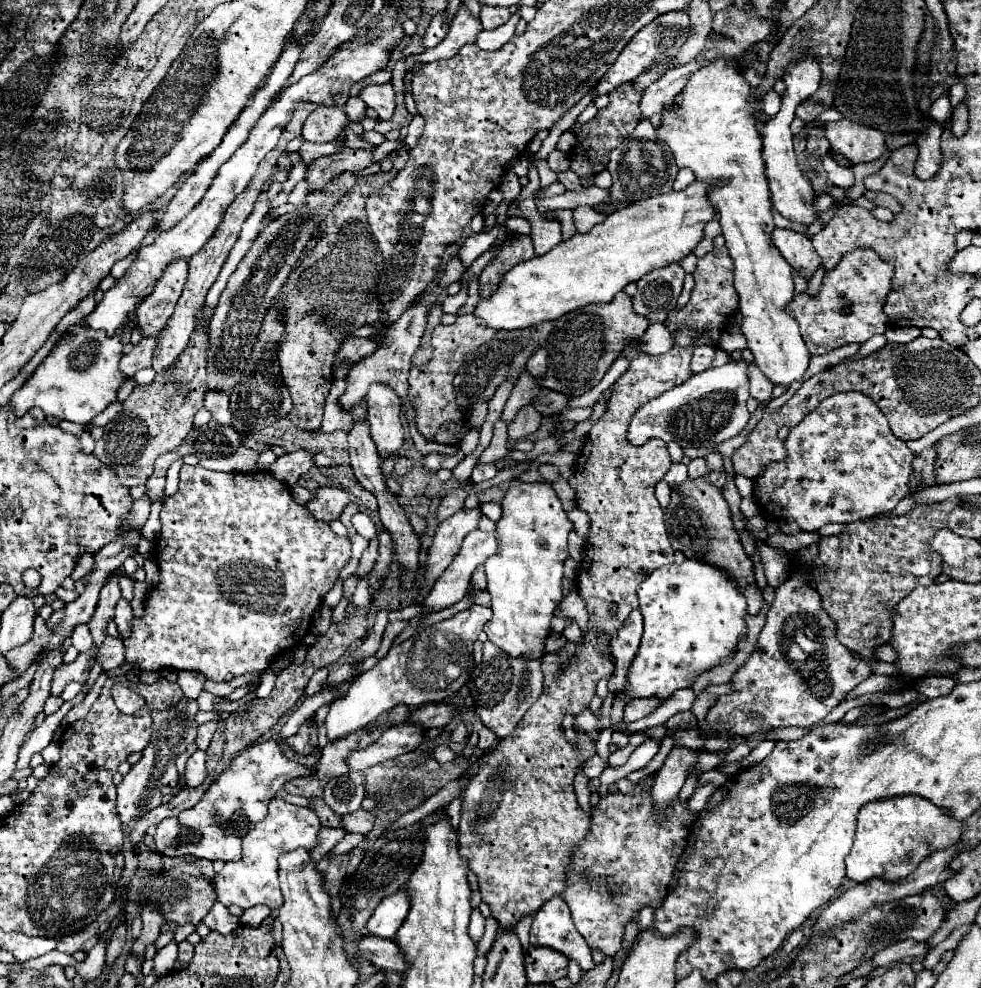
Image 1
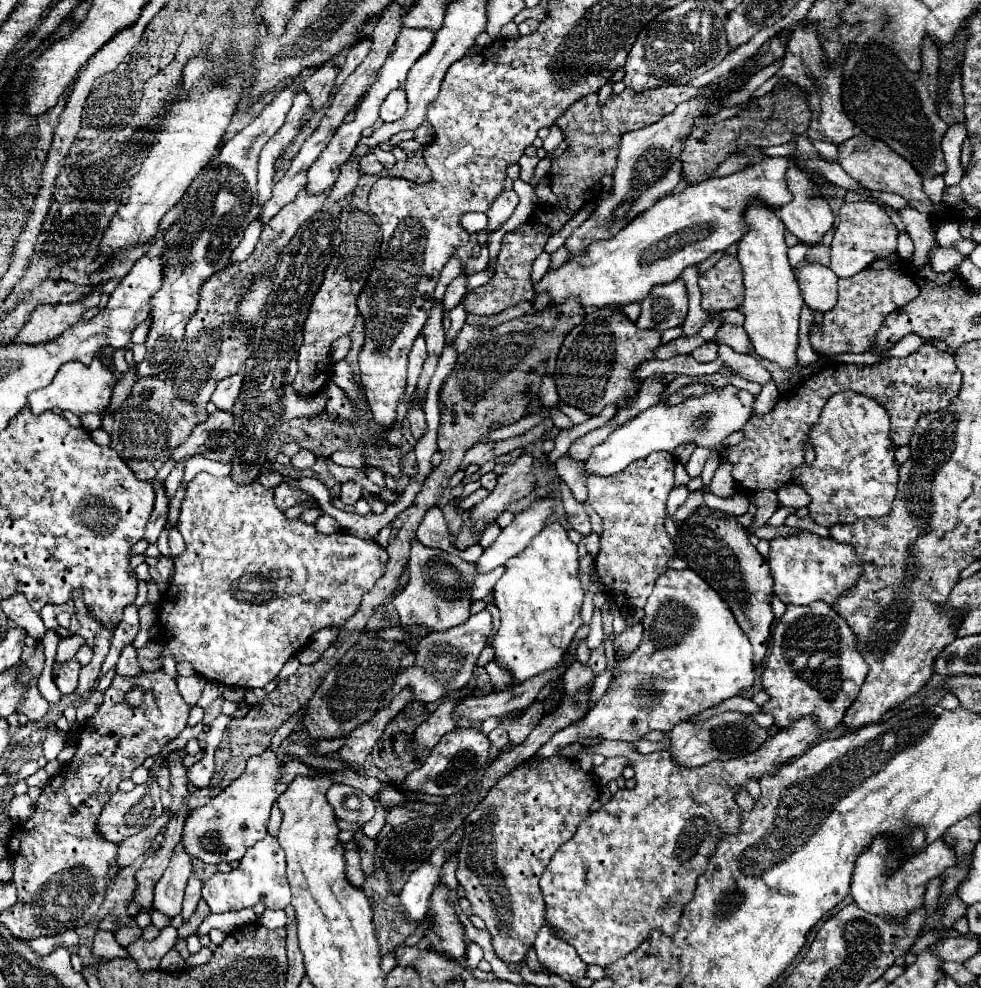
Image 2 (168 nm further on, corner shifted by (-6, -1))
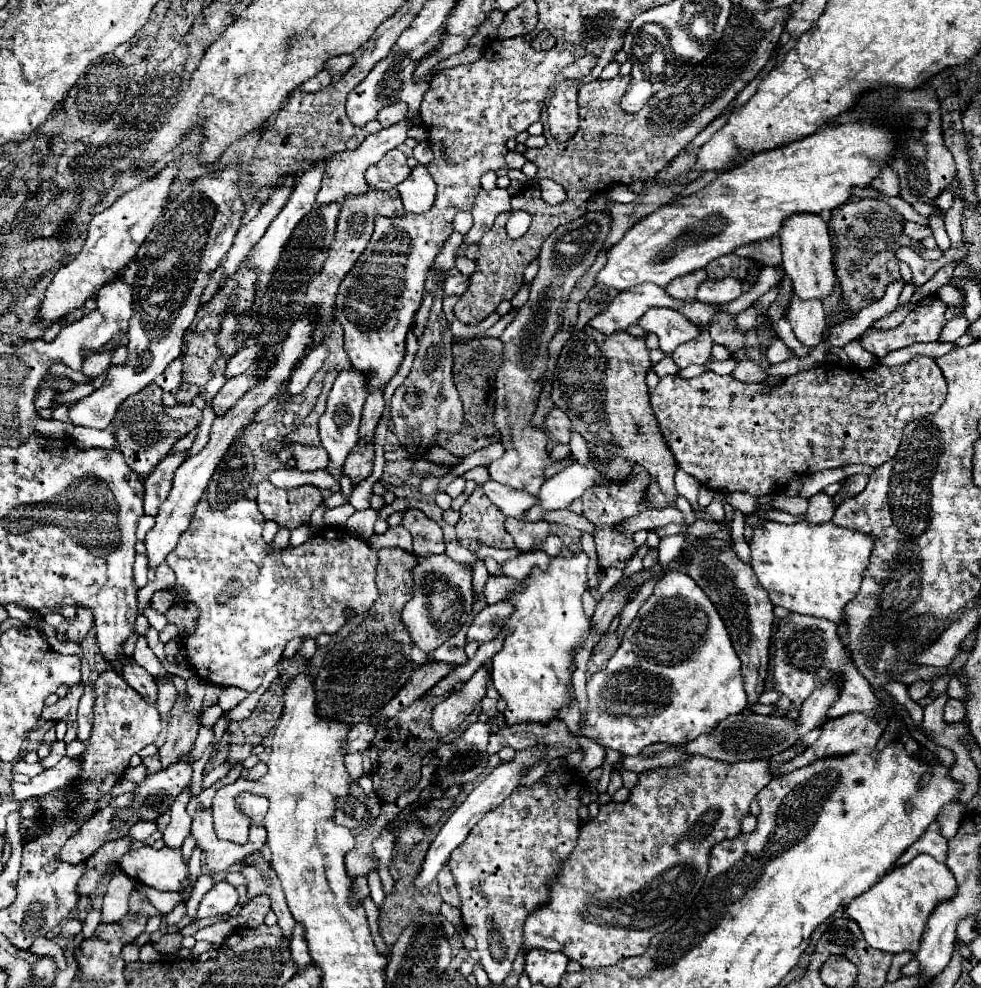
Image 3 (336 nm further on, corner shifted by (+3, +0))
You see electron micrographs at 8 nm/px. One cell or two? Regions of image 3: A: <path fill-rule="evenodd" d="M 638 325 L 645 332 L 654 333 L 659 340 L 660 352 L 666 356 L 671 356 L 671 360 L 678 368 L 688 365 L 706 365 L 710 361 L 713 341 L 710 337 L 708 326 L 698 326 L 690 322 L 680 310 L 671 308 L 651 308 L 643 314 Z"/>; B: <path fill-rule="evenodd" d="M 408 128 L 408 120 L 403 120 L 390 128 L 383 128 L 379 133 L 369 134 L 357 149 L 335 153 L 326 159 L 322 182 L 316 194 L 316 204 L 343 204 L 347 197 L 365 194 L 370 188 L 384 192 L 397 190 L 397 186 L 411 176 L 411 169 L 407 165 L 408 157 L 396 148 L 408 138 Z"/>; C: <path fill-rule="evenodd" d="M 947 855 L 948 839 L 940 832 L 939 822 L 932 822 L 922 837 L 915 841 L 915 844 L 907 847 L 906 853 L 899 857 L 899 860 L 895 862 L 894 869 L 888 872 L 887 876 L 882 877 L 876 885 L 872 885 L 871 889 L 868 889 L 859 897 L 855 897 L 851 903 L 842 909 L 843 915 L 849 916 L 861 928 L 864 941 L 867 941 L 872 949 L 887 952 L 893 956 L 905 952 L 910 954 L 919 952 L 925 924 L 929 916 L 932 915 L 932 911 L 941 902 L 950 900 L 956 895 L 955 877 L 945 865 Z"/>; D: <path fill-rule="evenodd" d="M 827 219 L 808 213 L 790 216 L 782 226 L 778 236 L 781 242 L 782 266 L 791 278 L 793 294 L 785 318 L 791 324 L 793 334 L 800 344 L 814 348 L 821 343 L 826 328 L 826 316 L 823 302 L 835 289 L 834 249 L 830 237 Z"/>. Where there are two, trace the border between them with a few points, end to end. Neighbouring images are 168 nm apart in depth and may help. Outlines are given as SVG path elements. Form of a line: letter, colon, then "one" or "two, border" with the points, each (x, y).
A: two, border (698, 326), (697, 334), (693, 338), (679, 344), (672, 351), (671, 355)
B: two, border (395, 148), (391, 148), (376, 164), (372, 164), (365, 171), (363, 177), (369, 188)
C: two, border (944, 864), (928, 854), (920, 853), (909, 862), (894, 868)
D: two, border (793, 296), (803, 300), (818, 299), (821, 301)

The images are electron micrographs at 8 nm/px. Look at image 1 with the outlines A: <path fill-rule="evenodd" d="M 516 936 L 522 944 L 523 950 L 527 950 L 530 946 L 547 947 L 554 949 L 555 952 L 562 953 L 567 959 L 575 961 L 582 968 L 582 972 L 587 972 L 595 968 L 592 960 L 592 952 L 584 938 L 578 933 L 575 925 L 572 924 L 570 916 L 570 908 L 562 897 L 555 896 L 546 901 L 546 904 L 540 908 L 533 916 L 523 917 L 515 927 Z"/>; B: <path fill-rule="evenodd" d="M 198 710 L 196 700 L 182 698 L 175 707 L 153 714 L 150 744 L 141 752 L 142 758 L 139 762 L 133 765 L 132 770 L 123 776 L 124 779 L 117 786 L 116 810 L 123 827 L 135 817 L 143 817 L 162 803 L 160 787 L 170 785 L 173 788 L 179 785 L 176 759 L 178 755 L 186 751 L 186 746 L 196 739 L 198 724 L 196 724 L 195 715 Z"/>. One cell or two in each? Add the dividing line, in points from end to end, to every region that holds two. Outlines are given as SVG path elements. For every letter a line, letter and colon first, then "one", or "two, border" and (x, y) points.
A: two, border (533, 916), (528, 936), (531, 945)
B: one

